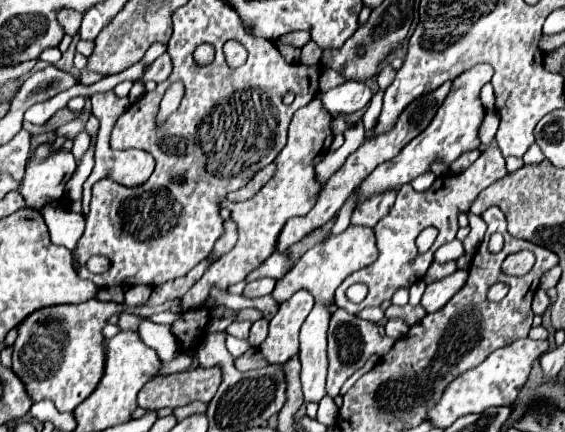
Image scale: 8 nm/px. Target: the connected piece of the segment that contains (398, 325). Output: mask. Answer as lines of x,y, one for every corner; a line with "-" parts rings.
394,318
394,320
390,320
386,324
386,336
390,336
392,340
398,340
398,338
402,338
408,332
408,328
410,326
402,318

